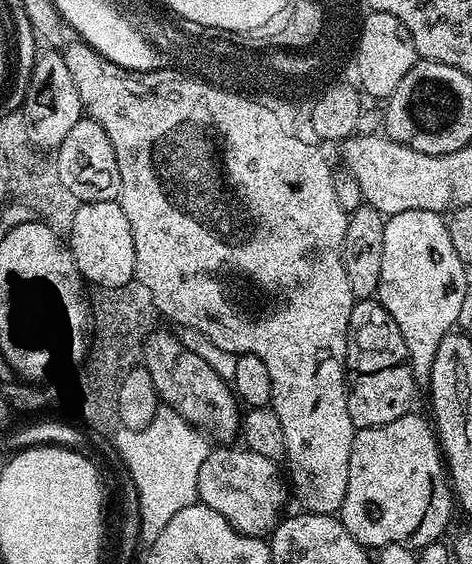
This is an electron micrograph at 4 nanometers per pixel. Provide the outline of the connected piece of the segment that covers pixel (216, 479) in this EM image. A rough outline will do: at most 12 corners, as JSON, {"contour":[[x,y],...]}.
{"contour":[[214,448],[198,498],[241,534],[272,532],[284,514],[276,462]]}

